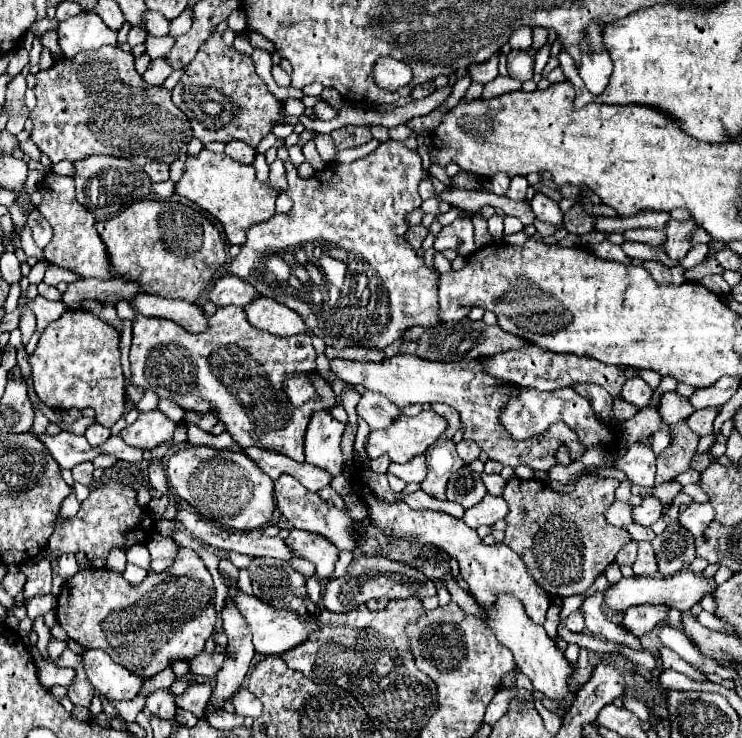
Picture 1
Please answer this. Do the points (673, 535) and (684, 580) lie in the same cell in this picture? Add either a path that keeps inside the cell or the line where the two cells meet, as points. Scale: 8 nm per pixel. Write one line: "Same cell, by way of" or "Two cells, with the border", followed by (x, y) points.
Two cells, with the border (660, 576), (671, 576), (675, 573), (679, 573), (679, 571), (682, 571), (683, 569), (689, 568)

